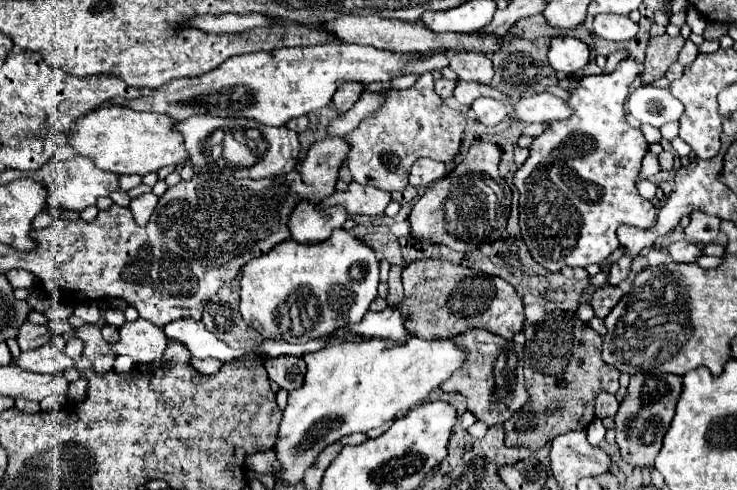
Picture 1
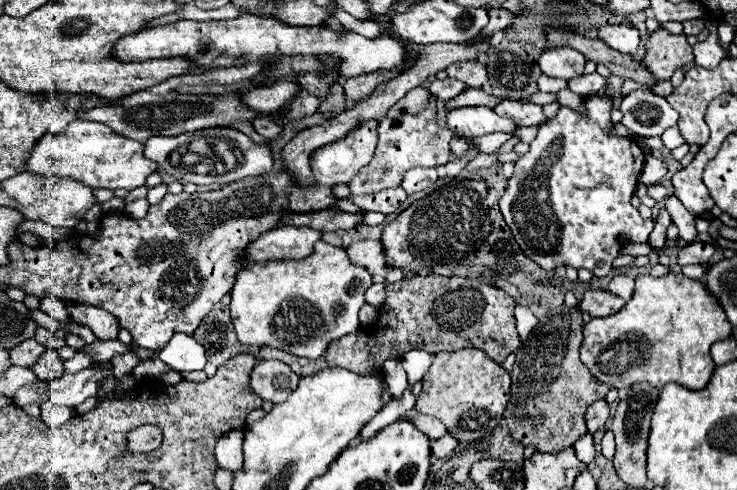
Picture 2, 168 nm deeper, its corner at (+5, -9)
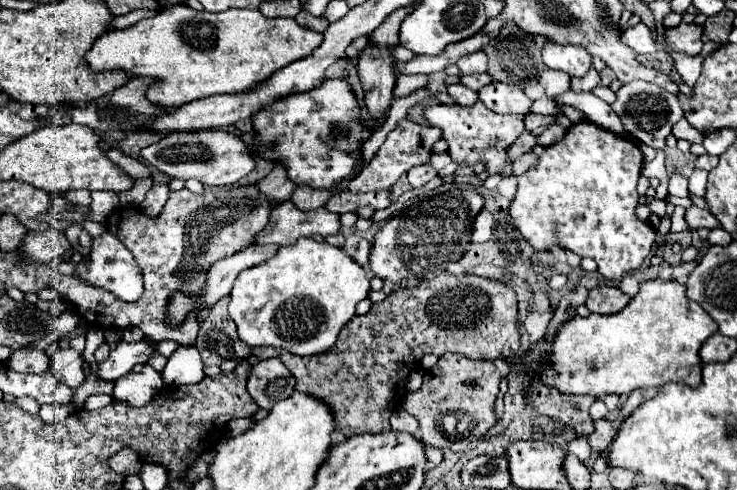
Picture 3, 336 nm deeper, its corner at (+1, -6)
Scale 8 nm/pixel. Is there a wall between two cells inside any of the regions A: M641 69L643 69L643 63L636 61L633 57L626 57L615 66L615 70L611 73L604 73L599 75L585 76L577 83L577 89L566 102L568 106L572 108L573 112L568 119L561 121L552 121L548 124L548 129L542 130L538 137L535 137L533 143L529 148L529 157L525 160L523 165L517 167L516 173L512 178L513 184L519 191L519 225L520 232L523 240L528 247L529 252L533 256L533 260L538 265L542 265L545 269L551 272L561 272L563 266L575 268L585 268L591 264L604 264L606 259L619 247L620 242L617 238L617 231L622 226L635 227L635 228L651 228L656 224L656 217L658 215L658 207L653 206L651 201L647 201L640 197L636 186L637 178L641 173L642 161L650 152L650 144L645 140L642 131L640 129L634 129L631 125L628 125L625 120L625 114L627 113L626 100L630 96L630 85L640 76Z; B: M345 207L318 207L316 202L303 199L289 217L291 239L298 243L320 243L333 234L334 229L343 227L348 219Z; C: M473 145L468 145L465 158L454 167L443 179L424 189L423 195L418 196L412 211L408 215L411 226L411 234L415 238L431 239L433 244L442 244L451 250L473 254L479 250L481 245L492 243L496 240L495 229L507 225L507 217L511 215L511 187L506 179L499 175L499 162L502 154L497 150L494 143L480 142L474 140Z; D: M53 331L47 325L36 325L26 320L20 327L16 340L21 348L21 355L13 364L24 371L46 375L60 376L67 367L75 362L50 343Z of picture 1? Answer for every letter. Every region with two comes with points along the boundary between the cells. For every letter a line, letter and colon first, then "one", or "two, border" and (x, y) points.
A: one
B: one
C: one
D: two, border (49, 343), (46, 342), (22, 352)

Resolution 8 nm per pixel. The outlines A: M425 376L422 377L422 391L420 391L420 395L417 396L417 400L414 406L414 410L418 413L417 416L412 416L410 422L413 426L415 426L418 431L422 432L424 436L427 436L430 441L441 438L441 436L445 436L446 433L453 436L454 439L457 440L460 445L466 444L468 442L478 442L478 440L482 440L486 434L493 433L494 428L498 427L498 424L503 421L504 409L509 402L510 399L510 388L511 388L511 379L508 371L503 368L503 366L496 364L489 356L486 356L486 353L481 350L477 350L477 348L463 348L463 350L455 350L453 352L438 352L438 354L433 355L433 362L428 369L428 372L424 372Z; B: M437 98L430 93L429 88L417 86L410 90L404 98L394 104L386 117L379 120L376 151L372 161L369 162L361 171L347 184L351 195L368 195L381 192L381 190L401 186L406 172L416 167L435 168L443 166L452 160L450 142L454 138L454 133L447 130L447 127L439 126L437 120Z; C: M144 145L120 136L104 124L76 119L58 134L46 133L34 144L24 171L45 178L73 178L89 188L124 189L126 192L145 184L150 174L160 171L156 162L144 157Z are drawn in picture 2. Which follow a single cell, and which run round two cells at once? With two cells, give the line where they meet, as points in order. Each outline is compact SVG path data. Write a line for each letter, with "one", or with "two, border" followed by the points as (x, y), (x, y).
A: two, border (418, 413), (437, 417), (447, 432)
B: one
C: one

